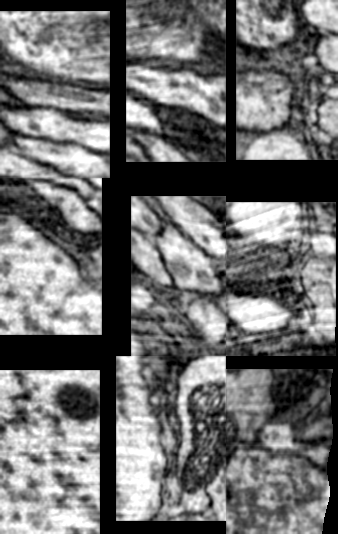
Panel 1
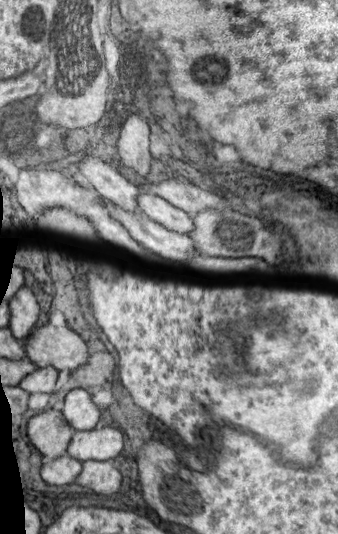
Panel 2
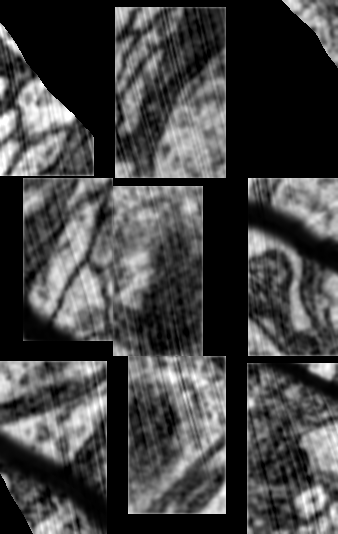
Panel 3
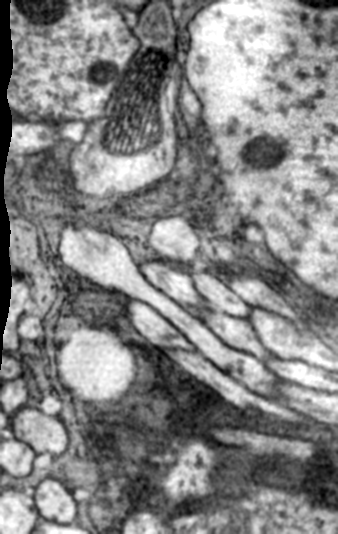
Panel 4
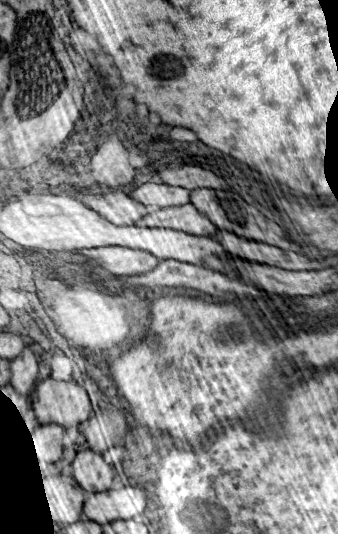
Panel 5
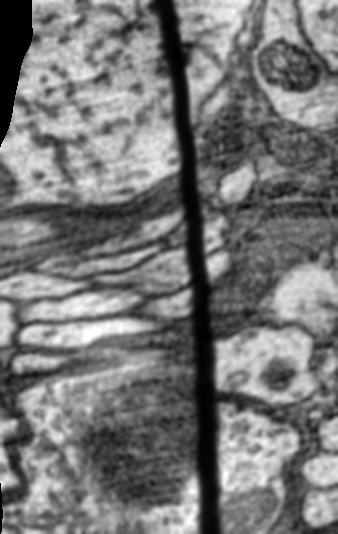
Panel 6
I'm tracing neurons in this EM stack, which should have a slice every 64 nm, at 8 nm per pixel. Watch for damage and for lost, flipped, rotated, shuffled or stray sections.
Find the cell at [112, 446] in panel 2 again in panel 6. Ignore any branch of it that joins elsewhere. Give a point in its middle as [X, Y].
[321, 471]

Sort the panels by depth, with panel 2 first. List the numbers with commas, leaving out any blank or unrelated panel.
2, 5, 4, 1, 3, 6

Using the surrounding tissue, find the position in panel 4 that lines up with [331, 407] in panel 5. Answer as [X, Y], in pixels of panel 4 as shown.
[280, 530]

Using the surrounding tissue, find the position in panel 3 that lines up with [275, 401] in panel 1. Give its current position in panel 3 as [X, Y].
[305, 469]

